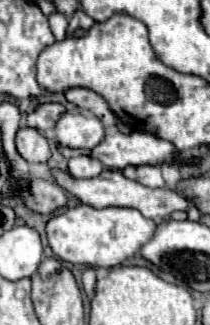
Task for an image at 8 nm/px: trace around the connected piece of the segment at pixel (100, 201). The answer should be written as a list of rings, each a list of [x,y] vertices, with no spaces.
[[[53,169],[51,175],[55,177],[55,181],[57,181],[63,189],[67,189],[69,193],[73,193],[77,199],[81,199],[81,201],[87,203],[87,205],[93,205],[93,207],[97,207],[97,209],[101,209],[101,207],[133,207],[133,209],[137,209],[143,217],[153,219],[153,221],[165,219],[165,217],[169,217],[171,211],[177,211],[177,209],[179,209],[179,211],[187,211],[187,209],[193,205],[193,201],[191,201],[189,197],[185,197],[185,195],[183,195],[181,191],[177,191],[177,189],[167,189],[167,187],[151,189],[151,187],[145,187],[145,185],[141,185],[141,183],[137,183],[137,181],[125,179],[121,171],[107,171],[107,169],[105,169],[101,175],[97,175],[97,177],[93,177],[93,179],[73,179],[69,173],[63,173],[63,171],[59,171],[59,169]]]

